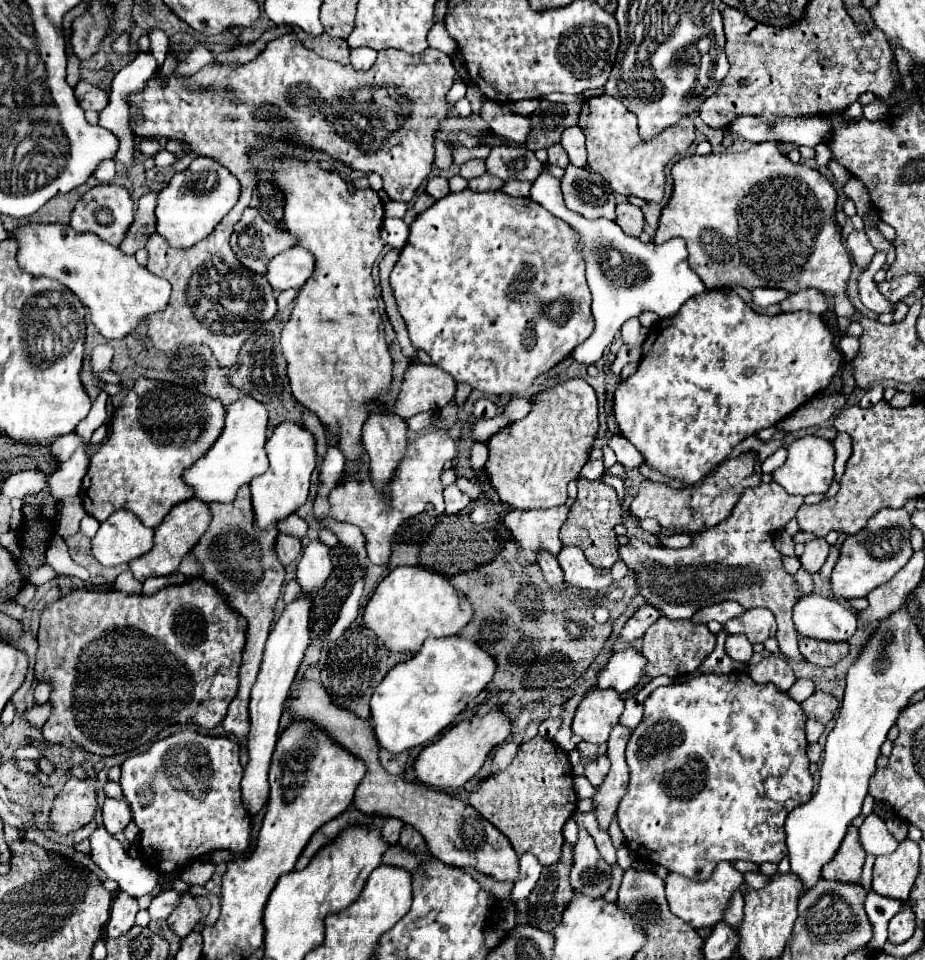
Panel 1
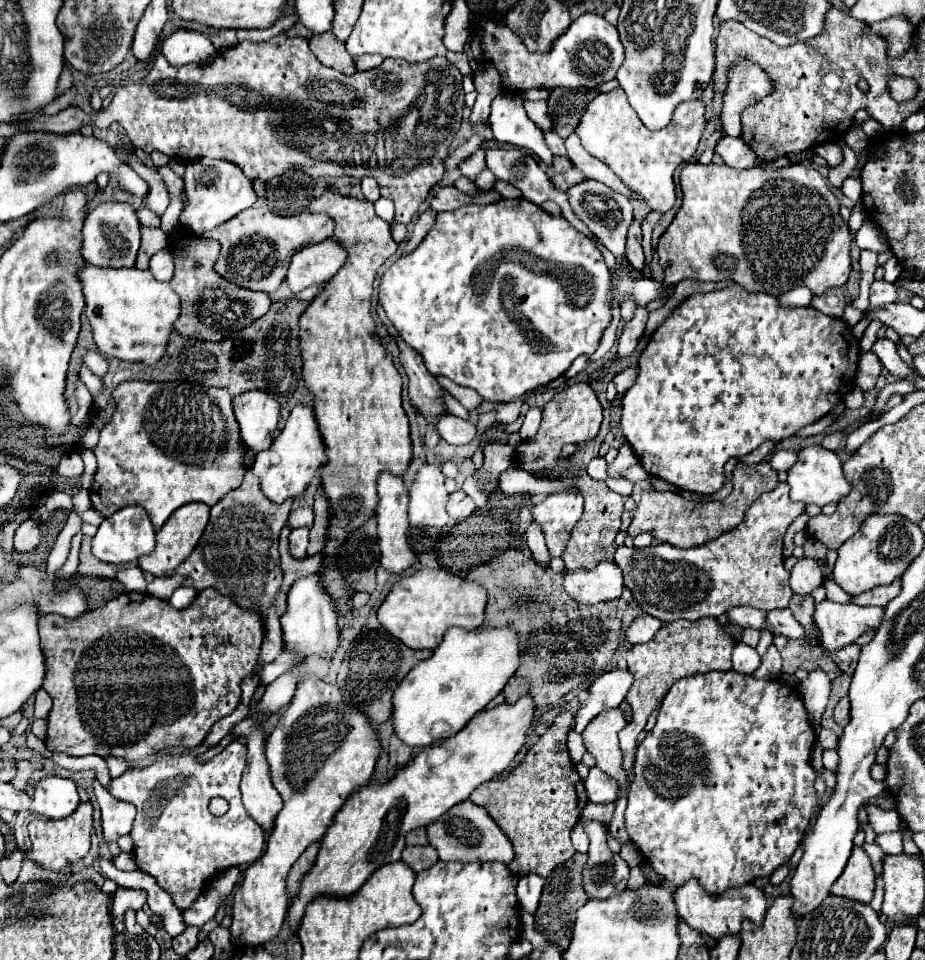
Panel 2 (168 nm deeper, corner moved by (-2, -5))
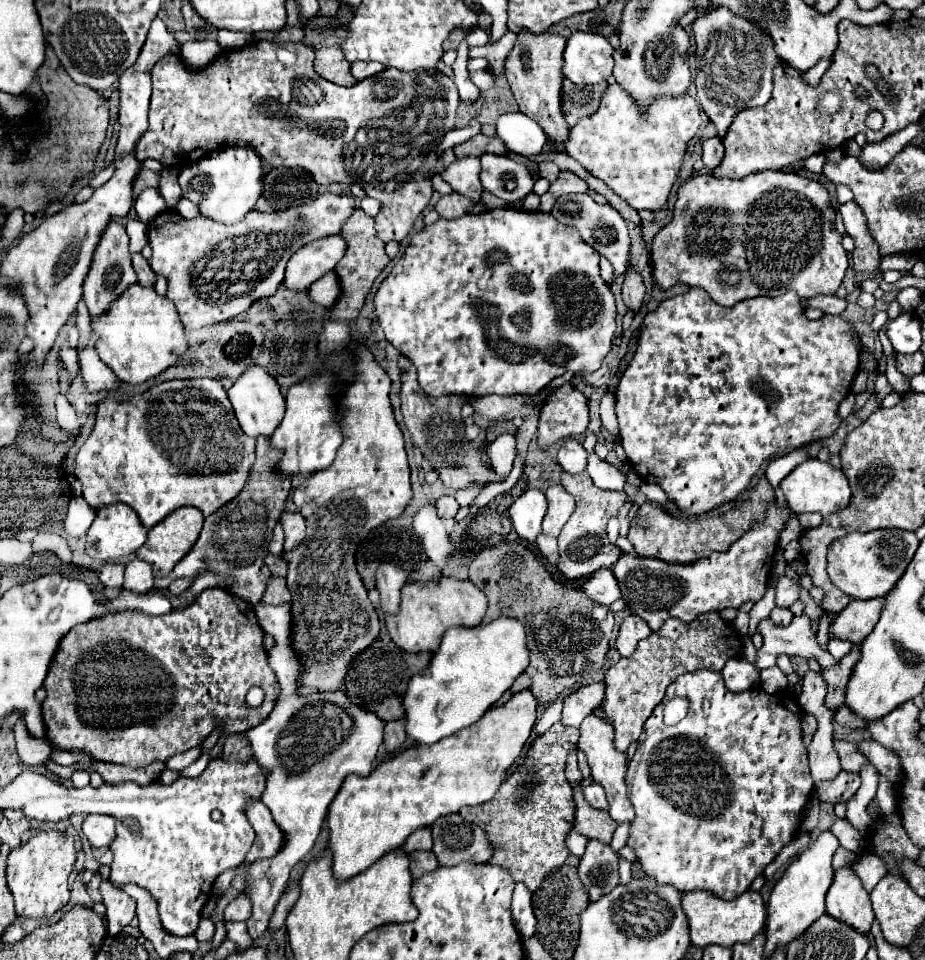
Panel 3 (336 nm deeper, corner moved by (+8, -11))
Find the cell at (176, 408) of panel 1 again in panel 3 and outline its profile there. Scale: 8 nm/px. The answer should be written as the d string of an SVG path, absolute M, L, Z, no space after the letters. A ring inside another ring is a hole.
M212 378L200 380L172 380L152 386L134 396L108 396L98 404L96 424L90 438L78 450L74 474L82 482L84 500L90 508L124 502L140 518L146 530L164 520L170 512L182 506L194 506L210 516L222 504L232 500L256 460L256 440L244 436L240 430L224 386Z

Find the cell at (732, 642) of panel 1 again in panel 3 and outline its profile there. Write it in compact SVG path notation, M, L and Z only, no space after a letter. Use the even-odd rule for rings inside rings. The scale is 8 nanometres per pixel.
M742 656L730 658L726 662L726 666L722 668L722 676L724 676L728 690L732 690L732 692L748 690L760 682L760 670L756 666L752 666L748 660L744 660Z

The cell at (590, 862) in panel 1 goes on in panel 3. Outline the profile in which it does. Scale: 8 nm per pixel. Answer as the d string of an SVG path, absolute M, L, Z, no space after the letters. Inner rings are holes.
M588 840L586 852L580 858L578 876L584 888L588 890L590 900L598 900L600 896L612 892L620 882L616 852L608 844L600 844L598 840ZM606 866L608 866L608 874L604 874Z

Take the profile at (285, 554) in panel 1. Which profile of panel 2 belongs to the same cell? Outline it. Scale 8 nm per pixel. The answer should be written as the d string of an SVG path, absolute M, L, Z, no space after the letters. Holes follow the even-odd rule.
M308 526L296 528L290 534L290 554L294 558L306 558L306 546L308 546Z

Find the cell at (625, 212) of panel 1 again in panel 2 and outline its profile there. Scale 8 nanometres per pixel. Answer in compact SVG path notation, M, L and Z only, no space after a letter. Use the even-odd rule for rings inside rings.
M632 222L628 230L628 244L626 244L626 258L636 270L644 270L644 252L642 252L642 228L640 222Z

